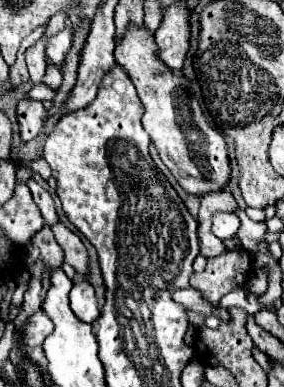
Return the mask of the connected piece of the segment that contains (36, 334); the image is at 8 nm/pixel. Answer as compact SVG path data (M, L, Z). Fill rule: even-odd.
M43 312L33 314L31 318L27 318L25 328L23 328L23 342L25 346L33 348L33 346L41 346L43 340L51 334L51 320L47 320L47 316L43 316Z

